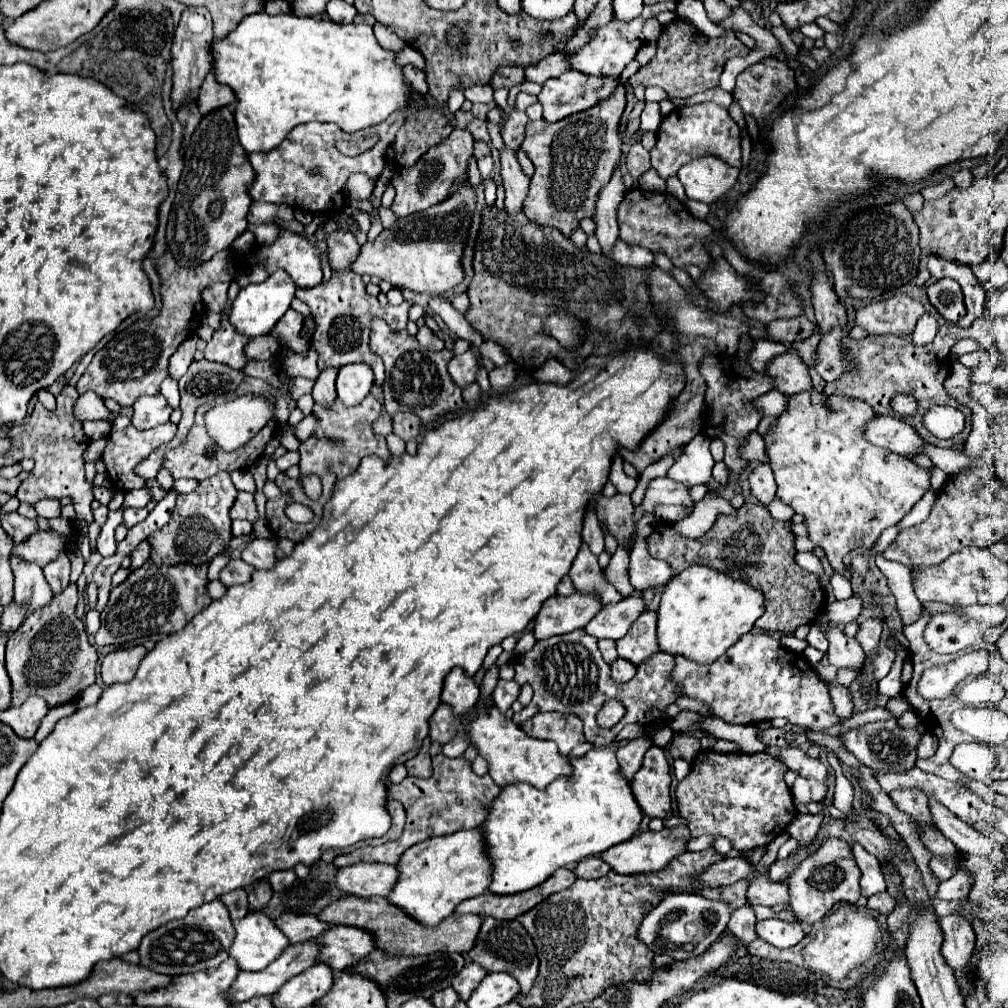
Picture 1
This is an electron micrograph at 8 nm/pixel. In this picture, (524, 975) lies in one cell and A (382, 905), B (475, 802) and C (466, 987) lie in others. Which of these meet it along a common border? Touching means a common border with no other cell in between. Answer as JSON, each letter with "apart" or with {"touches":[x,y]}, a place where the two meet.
{"A":{"touches":[476,934]},"B":"apart","C":{"touches":[481,966]}}

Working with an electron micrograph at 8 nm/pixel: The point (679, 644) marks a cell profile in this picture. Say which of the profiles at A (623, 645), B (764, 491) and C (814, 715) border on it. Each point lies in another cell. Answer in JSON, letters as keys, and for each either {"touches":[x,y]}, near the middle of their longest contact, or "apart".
{"A":{"touches":[656,630]},"B":"apart","C":{"touches":[717,657]}}

